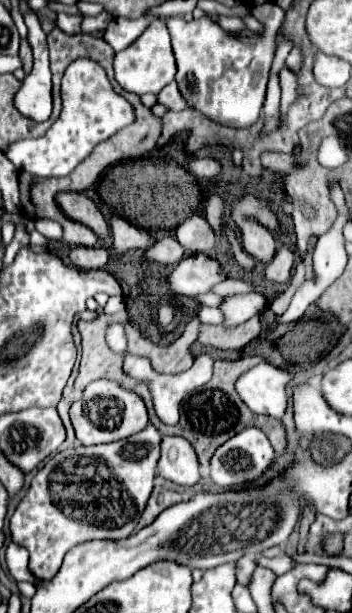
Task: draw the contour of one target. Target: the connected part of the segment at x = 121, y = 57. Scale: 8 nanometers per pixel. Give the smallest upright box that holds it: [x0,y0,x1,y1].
[113,18,175,94]

